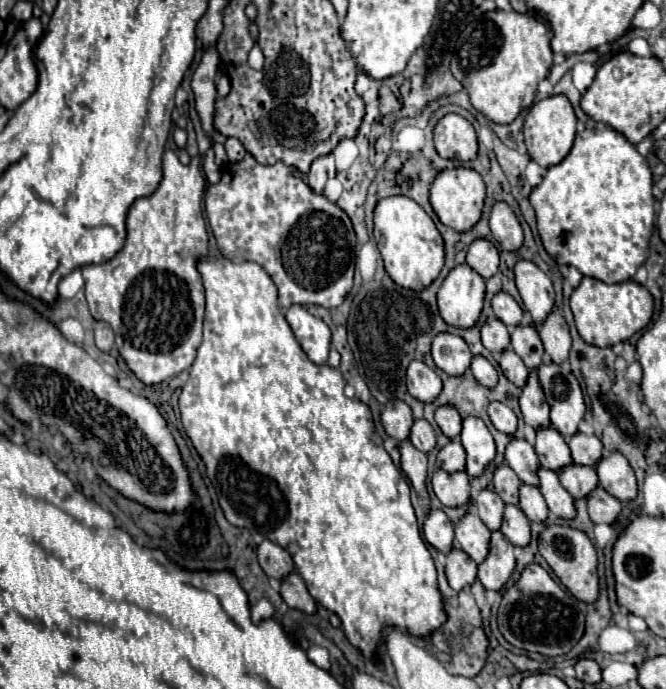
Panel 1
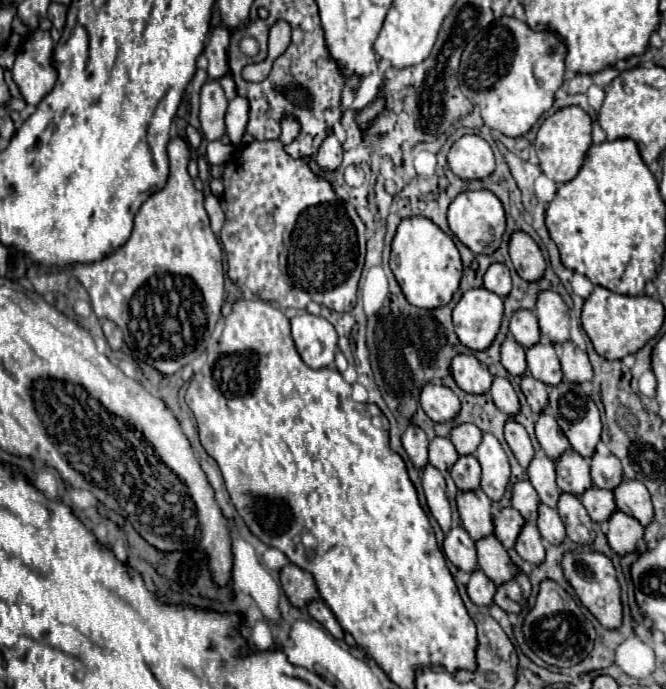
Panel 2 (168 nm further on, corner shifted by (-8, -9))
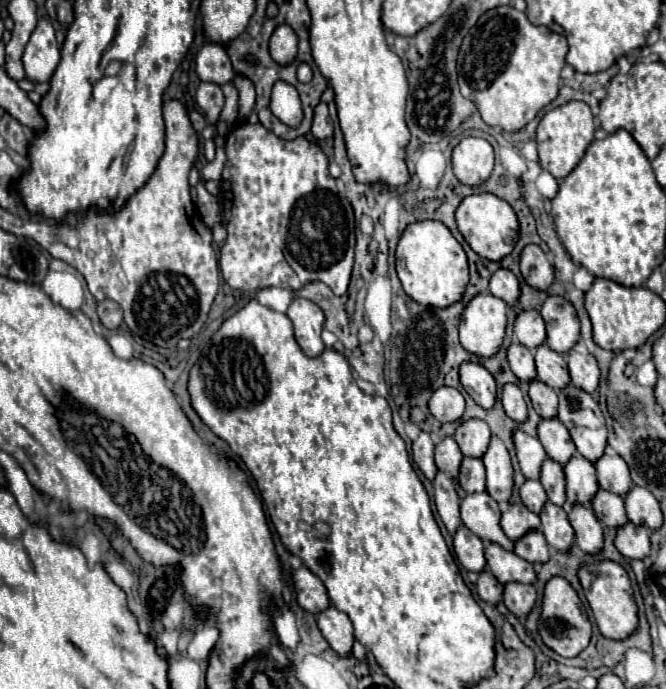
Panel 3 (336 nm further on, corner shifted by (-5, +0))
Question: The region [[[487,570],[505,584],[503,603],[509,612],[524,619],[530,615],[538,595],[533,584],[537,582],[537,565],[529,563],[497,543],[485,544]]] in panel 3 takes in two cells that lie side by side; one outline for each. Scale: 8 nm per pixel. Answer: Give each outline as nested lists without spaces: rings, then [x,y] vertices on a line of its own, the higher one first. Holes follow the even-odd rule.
[[[497,543],[485,544],[487,570],[500,581],[500,583],[534,584],[537,582],[537,565],[529,563],[512,551],[507,551]]]
[[[507,583],[504,587],[503,603],[509,612],[524,619],[530,615],[538,595],[533,584]]]

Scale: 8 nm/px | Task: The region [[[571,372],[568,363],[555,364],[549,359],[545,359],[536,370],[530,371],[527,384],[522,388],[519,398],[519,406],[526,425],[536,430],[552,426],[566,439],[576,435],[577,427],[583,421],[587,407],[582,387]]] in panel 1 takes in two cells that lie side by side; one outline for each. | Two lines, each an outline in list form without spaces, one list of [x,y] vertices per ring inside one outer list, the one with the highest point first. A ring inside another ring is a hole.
[[[545,359],[536,369],[537,379],[550,408],[551,426],[566,439],[576,435],[587,411],[582,387],[571,372],[568,363],[555,364],[549,359]]]
[[[536,370],[530,371],[527,384],[522,388],[519,406],[526,425],[530,425],[536,430],[551,426],[550,408],[545,401]]]

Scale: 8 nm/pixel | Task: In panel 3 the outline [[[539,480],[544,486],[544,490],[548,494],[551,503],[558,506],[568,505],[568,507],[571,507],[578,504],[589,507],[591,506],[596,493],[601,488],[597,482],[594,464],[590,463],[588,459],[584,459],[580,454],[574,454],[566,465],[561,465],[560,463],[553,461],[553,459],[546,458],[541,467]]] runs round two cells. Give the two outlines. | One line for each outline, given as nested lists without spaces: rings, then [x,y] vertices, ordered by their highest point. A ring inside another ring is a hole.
[[[574,454],[564,466],[568,507],[578,505],[591,506],[592,500],[600,490],[596,468],[588,459]]]
[[[546,458],[541,467],[539,480],[544,486],[551,503],[558,506],[566,506],[566,479],[563,465],[553,461],[553,459]]]

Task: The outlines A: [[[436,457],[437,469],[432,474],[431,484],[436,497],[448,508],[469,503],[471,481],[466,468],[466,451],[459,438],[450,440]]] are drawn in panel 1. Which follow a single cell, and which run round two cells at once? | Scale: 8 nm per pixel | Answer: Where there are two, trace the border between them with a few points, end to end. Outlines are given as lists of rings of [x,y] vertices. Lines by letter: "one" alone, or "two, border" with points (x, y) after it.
A: two, border (437, 468), (442, 468), (448, 472), (464, 471)

